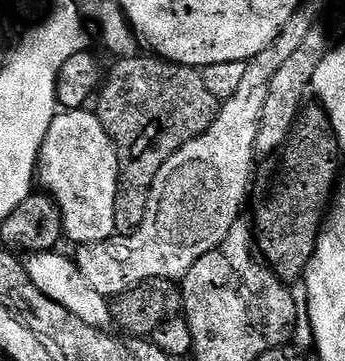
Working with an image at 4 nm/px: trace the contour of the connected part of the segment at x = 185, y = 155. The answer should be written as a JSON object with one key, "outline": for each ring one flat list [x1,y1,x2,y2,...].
{"outline":[[282,36,276,39,271,47,263,50,254,60,247,63,247,75,243,77,243,83,239,86,239,90,235,90,235,94,231,94,231,98,224,101,217,109,217,117,215,122,211,122,211,126,203,134,199,134,191,142,187,142,177,152,168,153,163,162,163,166,155,174,155,182,151,185,150,194,147,196,147,203,143,208,141,224,134,232,128,234,114,234,110,240,103,242,95,242,94,244,82,244,76,249,75,259,79,270,83,274,83,278,87,278,87,282,91,282,91,286,95,286,95,290,99,290,99,294,103,294,107,298,116,298,128,292,130,288,134,288,136,284,141,284,144,280,172,280,180,281,181,277,187,274,187,270,191,270,191,266,195,266,195,262,199,262,199,258,206,256,211,250,219,248,223,241,227,238,227,234,231,230,231,226,242,215,241,207,245,204,245,195,249,192,249,175,253,172,253,160,255,161,255,138,259,130,259,122,263,112,263,102,267,100,267,90,271,86,271,78,275,78,275,70,279,70,279,66,283,66,283,62,287,62,287,58,291,58,291,53,295,48,293,46,293,36]]}

